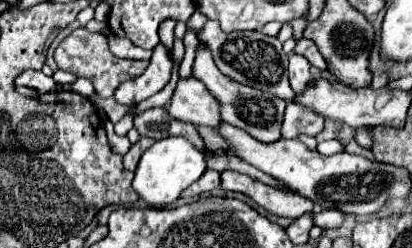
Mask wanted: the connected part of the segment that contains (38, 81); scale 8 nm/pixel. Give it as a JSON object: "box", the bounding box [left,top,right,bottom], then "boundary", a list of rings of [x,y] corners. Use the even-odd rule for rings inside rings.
{"box":[16,70,56,94],"boundary":[[[26,70],[26,72],[22,72],[22,74],[16,78],[16,84],[18,84],[18,86],[36,88],[40,94],[52,92],[52,90],[56,88],[56,82],[54,82],[50,76],[38,72],[38,70]]]}

